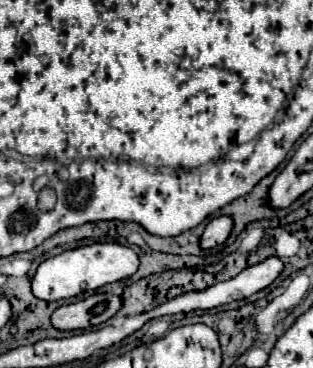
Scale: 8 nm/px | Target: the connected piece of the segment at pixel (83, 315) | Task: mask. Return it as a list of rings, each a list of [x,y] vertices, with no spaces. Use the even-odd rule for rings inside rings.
[[[99,292],[95,296],[79,300],[75,304],[59,306],[51,316],[51,324],[57,330],[95,328],[95,326],[107,322],[119,308],[121,308],[119,296],[109,296],[109,294]]]

